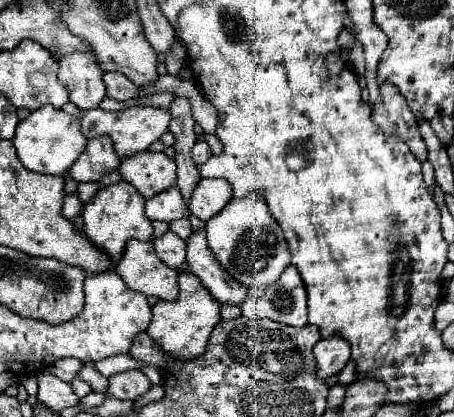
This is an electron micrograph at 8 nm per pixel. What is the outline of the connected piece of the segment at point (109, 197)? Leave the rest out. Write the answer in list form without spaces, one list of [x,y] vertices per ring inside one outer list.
[[[126,182],[102,188],[98,192],[98,196],[94,196],[94,200],[90,200],[90,204],[86,204],[84,208],[84,224],[86,224],[86,238],[102,252],[106,252],[110,256],[110,260],[114,264],[120,262],[124,248],[128,244],[128,240],[136,238],[136,240],[152,240],[152,222],[146,220],[144,214],[144,198],[138,196],[138,190]]]

